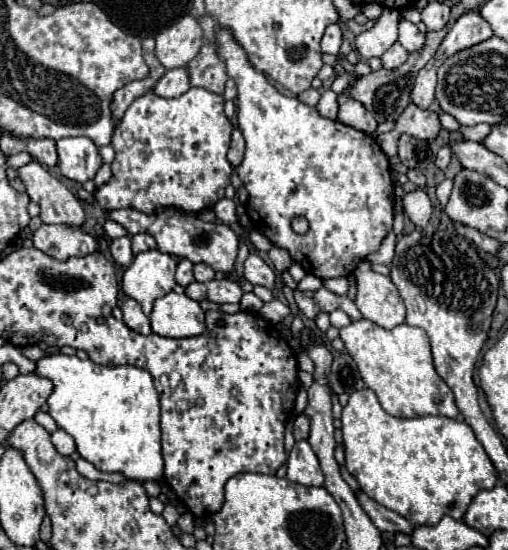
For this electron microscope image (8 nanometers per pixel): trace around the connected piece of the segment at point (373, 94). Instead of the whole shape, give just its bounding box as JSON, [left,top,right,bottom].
[349,28,447,122]

